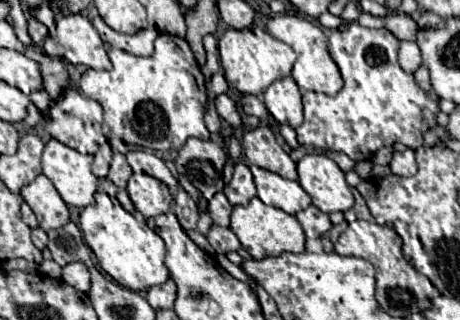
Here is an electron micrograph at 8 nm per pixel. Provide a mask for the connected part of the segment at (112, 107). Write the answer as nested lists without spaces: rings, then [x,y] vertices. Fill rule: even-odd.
[[[162,33],[154,41],[154,53],[150,57],[136,57],[108,43],[104,47],[112,61],[112,69],[84,73],[80,91],[102,105],[104,123],[124,143],[158,151],[178,151],[188,137],[210,137],[204,125],[208,101],[204,75],[186,39]]]

